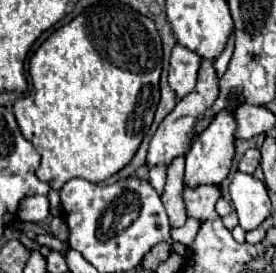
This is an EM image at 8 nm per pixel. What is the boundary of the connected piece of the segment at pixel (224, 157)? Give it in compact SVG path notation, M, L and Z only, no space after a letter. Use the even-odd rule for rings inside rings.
M233 95L229 99L229 105L221 109L213 121L207 125L207 129L195 139L191 145L191 151L185 157L185 185L197 187L197 185L215 185L221 183L231 167L233 167L233 157L235 157L235 131L237 131L237 119L235 119L235 109L241 107L245 99L241 95Z

